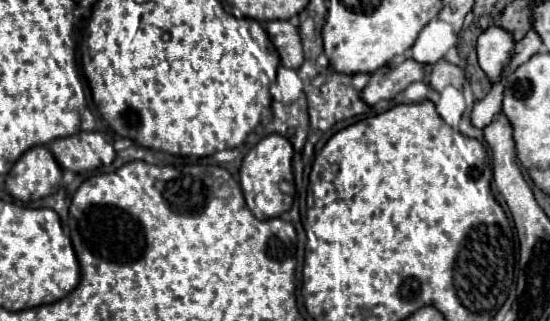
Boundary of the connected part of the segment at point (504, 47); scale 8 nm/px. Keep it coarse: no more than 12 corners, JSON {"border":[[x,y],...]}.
{"border":[[491,25],[477,37],[489,83],[501,79],[515,49],[513,33]]}

